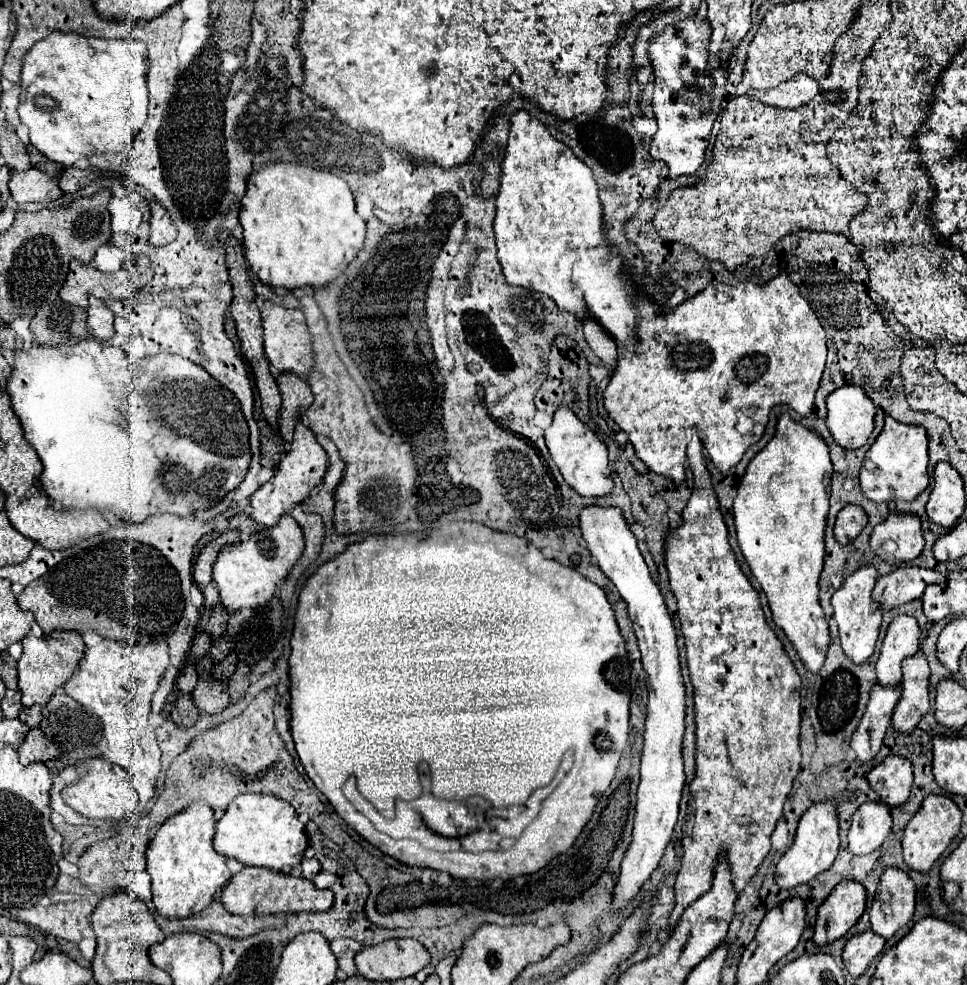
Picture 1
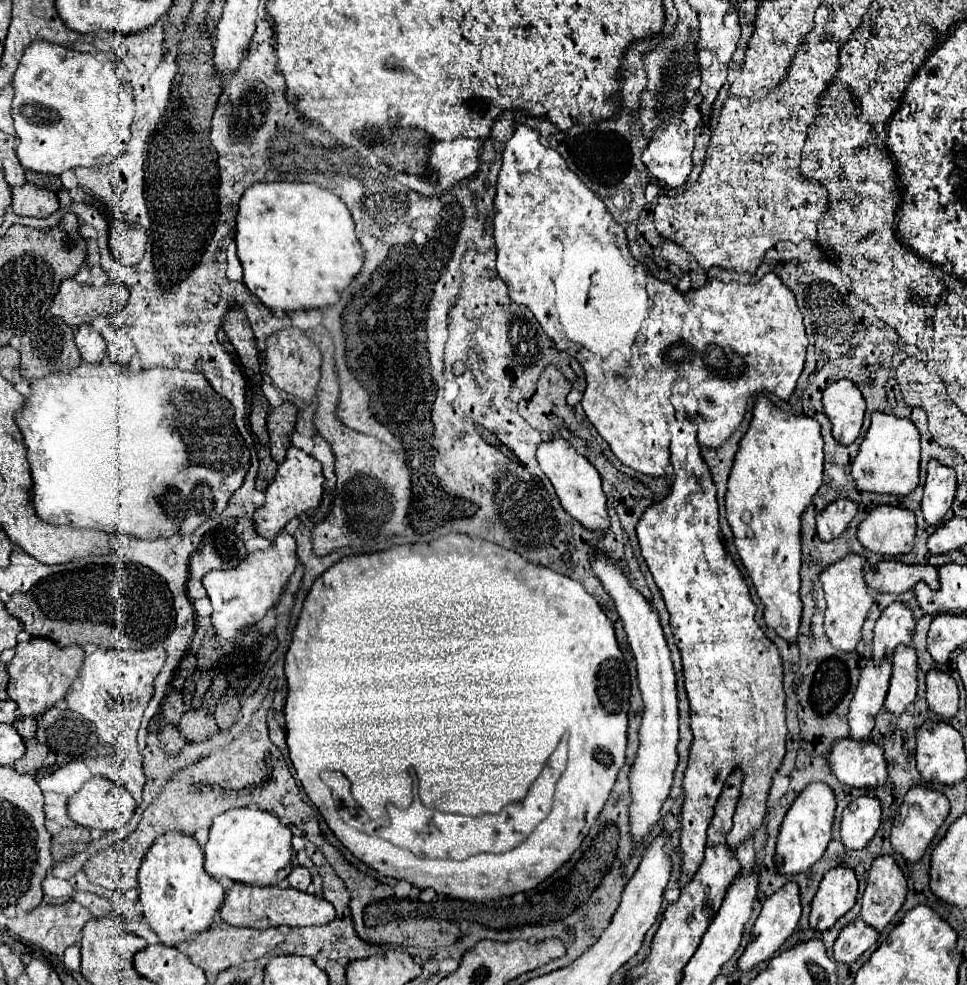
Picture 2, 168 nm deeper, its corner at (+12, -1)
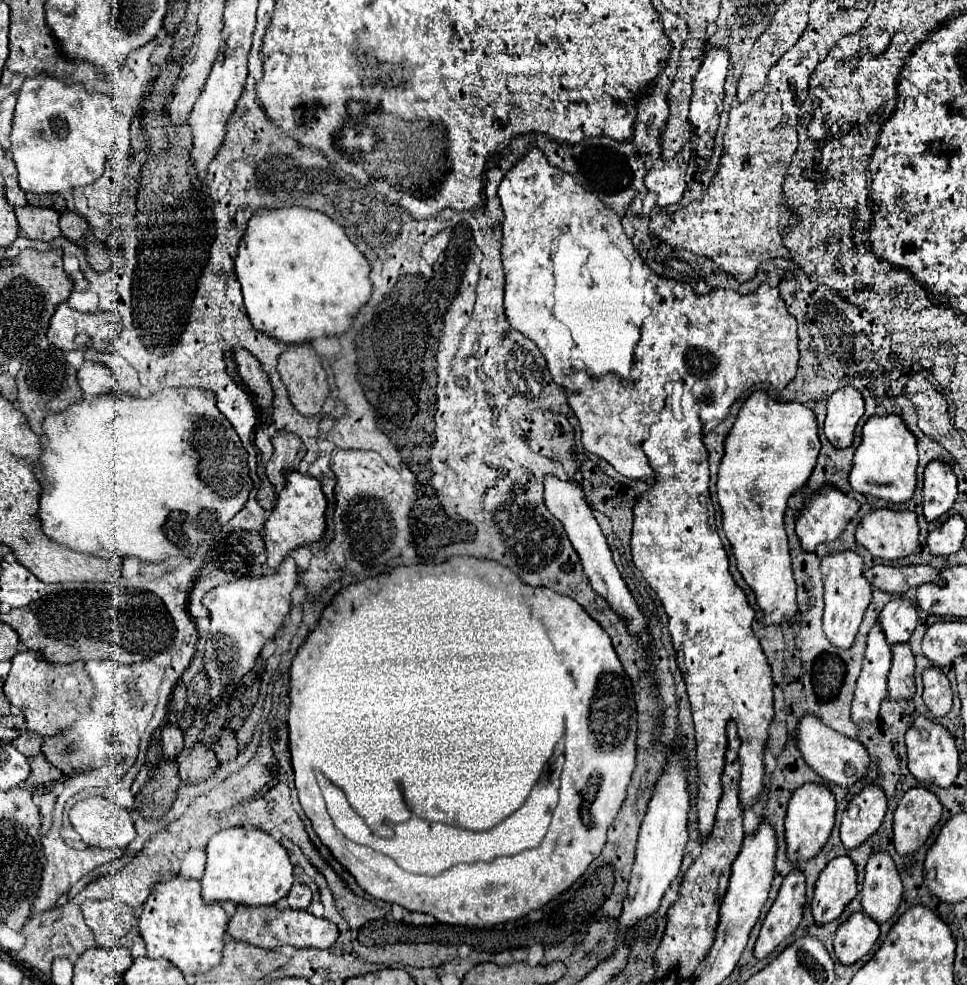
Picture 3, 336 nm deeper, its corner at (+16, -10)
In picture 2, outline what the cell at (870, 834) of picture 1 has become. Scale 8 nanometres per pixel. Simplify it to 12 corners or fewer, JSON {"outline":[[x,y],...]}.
{"outline":[[856,797],[842,813],[840,837],[850,851],[876,835],[882,807]]}

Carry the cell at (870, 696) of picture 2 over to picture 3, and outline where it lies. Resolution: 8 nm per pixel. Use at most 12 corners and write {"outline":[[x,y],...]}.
{"outline":[[876,622],[852,702],[856,724],[888,696],[890,648]]}

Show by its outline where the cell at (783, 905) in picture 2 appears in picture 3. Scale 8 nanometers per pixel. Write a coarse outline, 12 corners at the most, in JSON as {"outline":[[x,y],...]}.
{"outline":[[804,874],[784,878],[754,948],[762,960],[798,928],[806,902]]}

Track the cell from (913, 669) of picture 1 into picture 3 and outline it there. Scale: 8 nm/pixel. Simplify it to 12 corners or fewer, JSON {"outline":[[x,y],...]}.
{"outline":[[892,646],[888,696],[914,696],[914,654]]}

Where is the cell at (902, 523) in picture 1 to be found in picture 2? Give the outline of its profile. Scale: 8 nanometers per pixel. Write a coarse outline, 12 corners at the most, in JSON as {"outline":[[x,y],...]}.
{"outline":[[876,507],[858,527],[872,553],[914,545],[914,513]]}

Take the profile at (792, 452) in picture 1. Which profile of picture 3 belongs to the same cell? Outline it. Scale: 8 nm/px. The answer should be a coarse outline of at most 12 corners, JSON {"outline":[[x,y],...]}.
{"outline":[[750,394],[716,494],[766,624],[796,614],[784,512],[810,478],[814,412]]}

